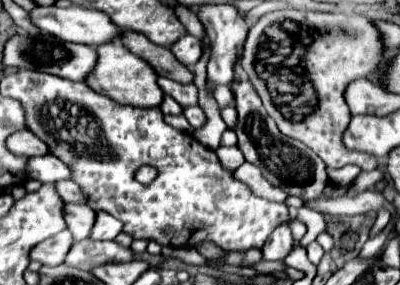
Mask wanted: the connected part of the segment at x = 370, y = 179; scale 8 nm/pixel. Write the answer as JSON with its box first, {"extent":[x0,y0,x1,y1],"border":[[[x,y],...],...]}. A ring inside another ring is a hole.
{"extent":[353,169,382,193],"border":[[[375,169],[370,172],[362,171],[359,176],[354,180],[353,189],[357,193],[365,191],[370,186],[376,184],[380,180],[382,180],[382,172],[378,169]]]}

